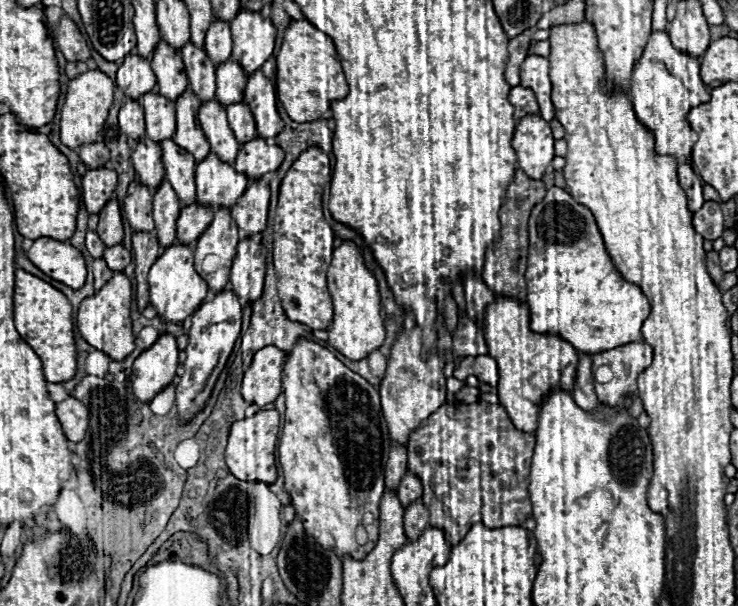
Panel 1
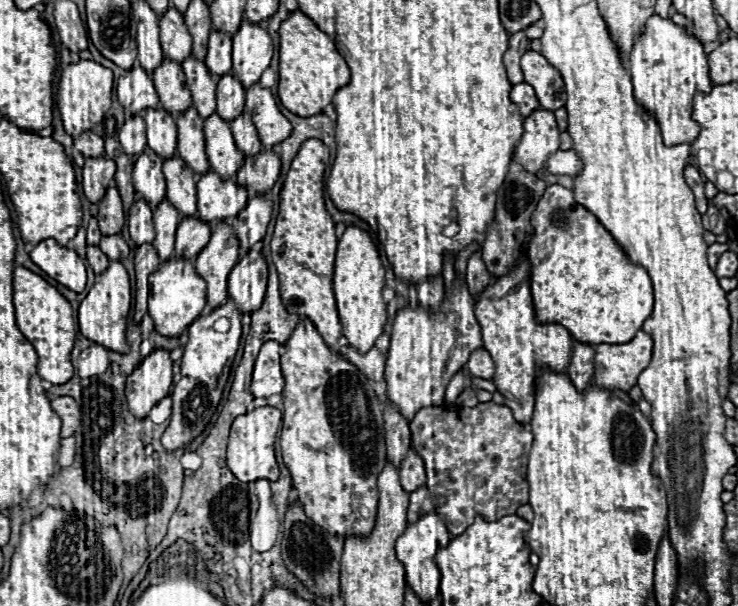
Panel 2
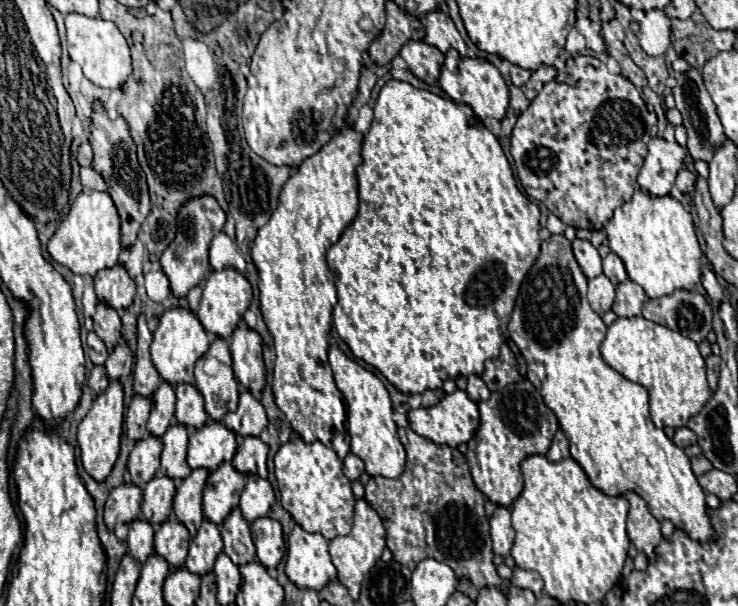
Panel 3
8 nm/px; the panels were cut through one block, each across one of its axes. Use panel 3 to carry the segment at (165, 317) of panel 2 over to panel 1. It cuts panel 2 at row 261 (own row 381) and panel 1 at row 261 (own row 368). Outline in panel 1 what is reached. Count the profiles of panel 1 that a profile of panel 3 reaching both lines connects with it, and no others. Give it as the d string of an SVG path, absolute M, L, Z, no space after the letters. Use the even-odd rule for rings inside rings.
M190 246L166 248L164 254L156 260L156 264L150 268L148 284L150 284L150 304L156 308L158 316L164 322L174 322L174 324L182 324L184 318L192 316L208 294L206 282L194 270L194 252Z

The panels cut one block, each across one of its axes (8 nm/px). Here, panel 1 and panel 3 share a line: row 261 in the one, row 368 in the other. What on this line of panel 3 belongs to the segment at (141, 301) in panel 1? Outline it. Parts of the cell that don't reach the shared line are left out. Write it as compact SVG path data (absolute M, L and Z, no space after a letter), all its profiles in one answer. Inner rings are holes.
M138 316L138 348L136 348L136 368L134 368L134 392L142 396L152 396L160 384L160 374L150 358L152 332L146 326L146 316Z

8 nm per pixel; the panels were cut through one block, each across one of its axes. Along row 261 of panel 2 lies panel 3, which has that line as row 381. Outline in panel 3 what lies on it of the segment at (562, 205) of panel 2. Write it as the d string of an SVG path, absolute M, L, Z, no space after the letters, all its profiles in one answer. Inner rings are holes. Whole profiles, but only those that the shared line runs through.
M564 234L550 236L542 242L540 256L522 282L508 322L510 338L516 342L528 364L528 380L534 388L538 388L546 406L556 414L560 428L570 442L572 458L582 466L594 488L606 496L626 496L628 492L636 492L648 504L658 522L670 520L692 540L712 542L716 540L716 532L708 516L706 492L698 484L688 456L664 434L664 430L652 424L648 414L648 392L640 384L634 384L614 372L600 356L598 348L606 336L606 324L586 300L586 282L588 280L582 274Z

